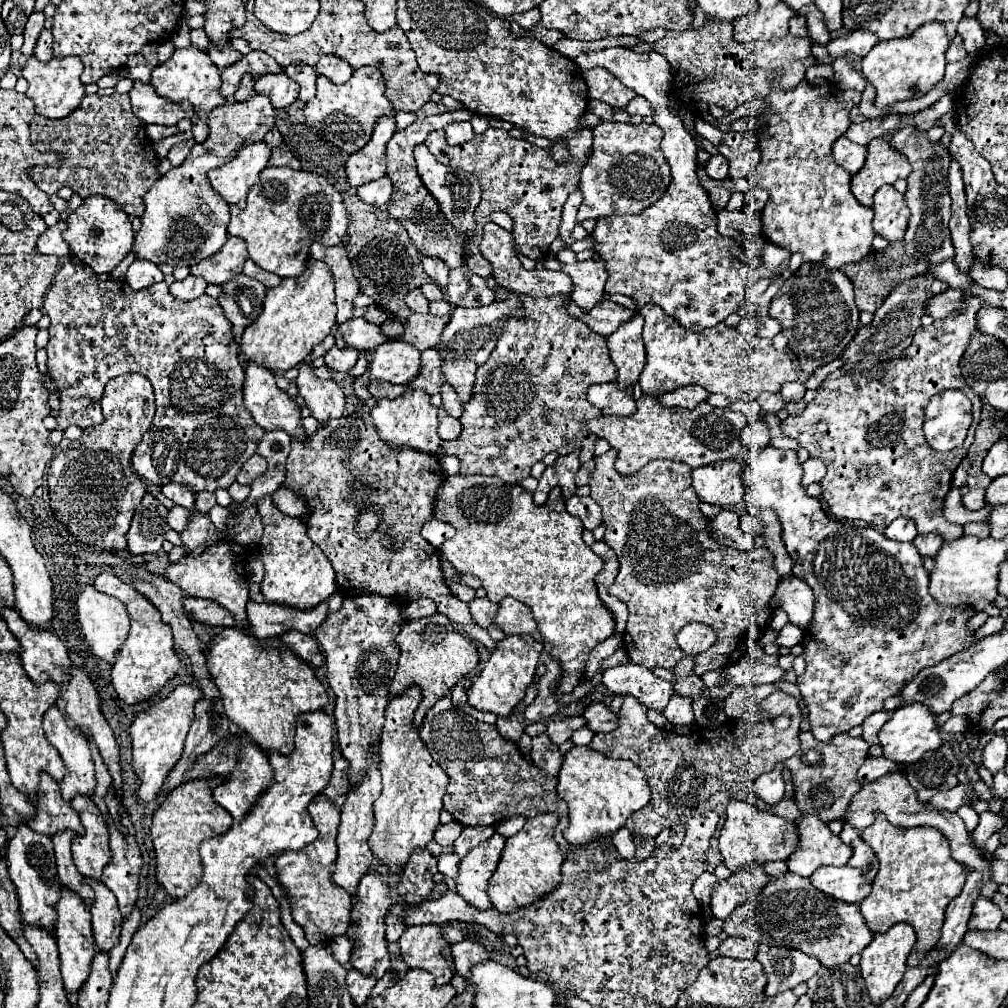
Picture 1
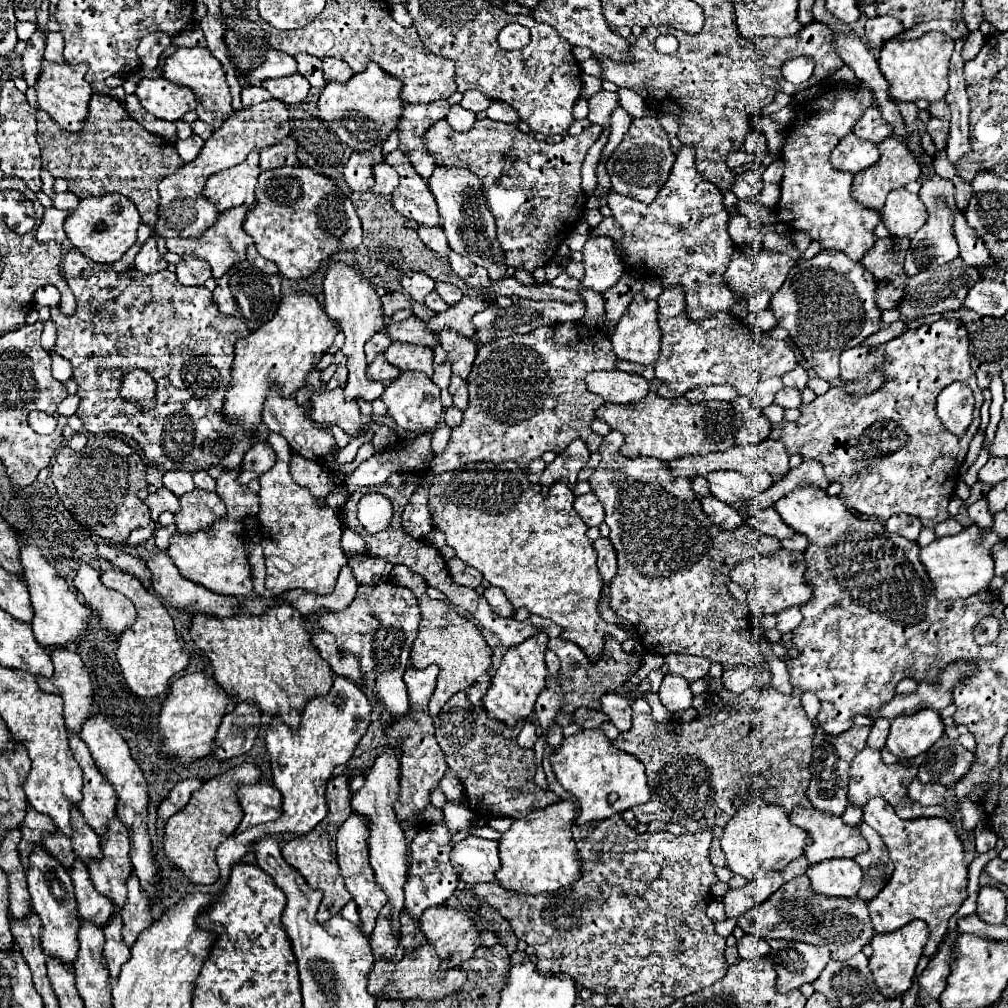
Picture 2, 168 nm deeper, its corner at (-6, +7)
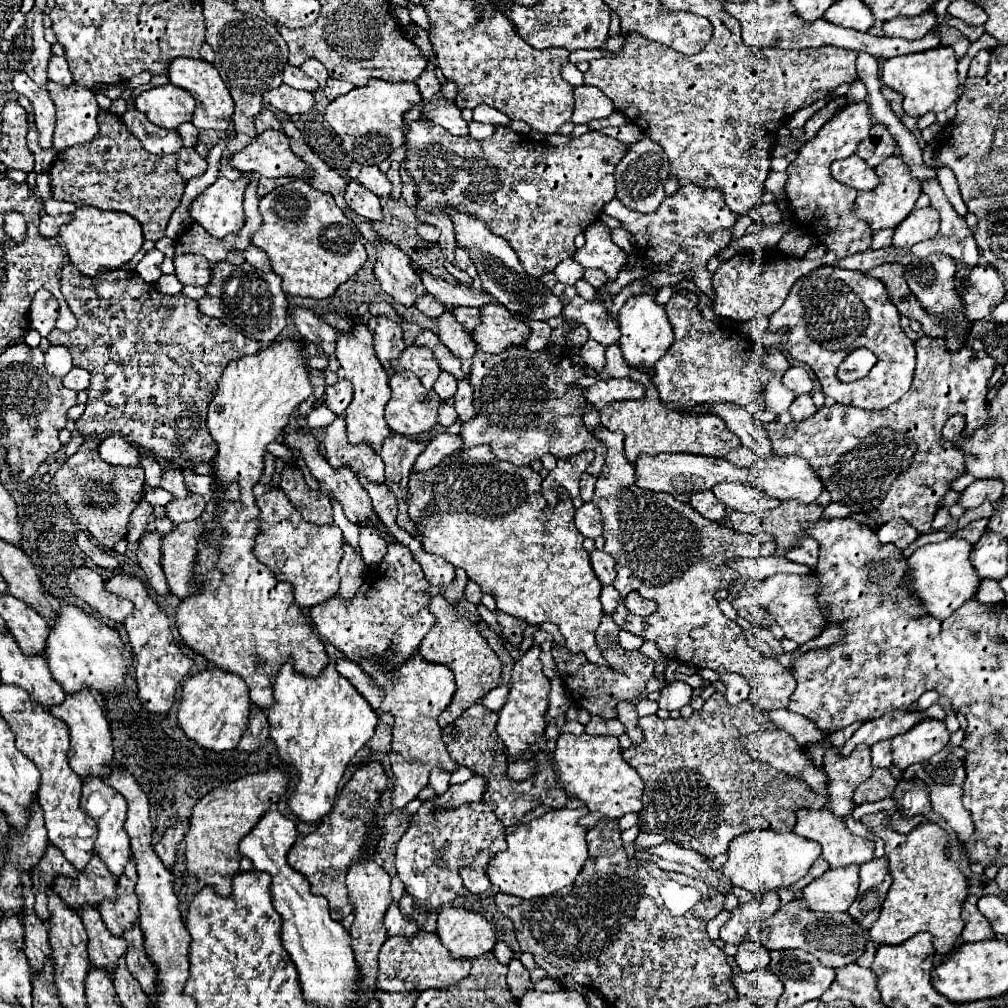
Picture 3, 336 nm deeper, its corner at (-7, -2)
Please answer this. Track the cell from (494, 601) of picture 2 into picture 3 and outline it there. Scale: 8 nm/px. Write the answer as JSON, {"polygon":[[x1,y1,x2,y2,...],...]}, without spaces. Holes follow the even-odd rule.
{"polygon":[[499,609,495,611,495,617,497,617,497,623,501,625,503,633,507,635,507,639,509,639,511,643,519,645,521,639,523,639,523,629,527,627,527,623,523,623,521,619,515,619,515,617,511,617,511,615,505,615,505,613,499,611]]}

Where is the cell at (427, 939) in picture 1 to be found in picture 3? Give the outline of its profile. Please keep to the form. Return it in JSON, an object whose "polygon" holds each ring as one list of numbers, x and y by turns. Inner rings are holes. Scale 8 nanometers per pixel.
{"polygon":[[443,907,437,917,437,935,453,959,473,959,489,953,497,941,493,925,467,909]]}

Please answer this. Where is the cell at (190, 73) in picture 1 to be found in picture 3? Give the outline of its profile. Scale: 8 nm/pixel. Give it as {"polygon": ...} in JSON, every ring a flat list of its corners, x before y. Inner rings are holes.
{"polygon":[[177,57,169,63,169,79,175,87,181,87,185,91,191,93,191,97,195,99,197,107,195,107,195,115,193,115,193,125,197,129,214,129,219,131,227,131,229,129,229,121,233,115,233,99,229,95,227,85,223,83,221,75,217,73,217,69,203,61,203,59,187,59,187,57]]}

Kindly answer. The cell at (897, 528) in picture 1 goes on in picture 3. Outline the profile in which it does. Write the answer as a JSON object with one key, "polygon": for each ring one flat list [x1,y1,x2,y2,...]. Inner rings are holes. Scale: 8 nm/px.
{"polygon":[[891,519,889,523,881,525,879,531,877,531,877,535,879,535,879,539,883,543,893,543,899,549,909,547,919,537,919,533,915,531,915,527,911,527,911,523,903,521,903,519]]}

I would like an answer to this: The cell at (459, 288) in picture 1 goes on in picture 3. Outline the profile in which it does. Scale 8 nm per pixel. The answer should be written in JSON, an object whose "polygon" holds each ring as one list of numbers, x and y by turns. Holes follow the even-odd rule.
{"polygon":[[457,247,457,251,455,251,455,263,457,263,457,267,465,269,475,282,479,281,477,269,473,262,471,262,471,259,469,259,469,255,467,255,467,251,465,251,465,249]]}

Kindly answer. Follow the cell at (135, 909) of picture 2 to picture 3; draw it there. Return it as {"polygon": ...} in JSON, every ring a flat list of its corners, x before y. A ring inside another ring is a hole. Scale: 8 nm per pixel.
{"polygon":[[135,923,131,929,127,929,123,933,125,941,127,941,127,967,129,971,135,975,135,979,141,983,141,989,151,995,155,989,155,965,151,963,147,951,145,951,145,943,143,943,143,931,139,927,139,923]]}

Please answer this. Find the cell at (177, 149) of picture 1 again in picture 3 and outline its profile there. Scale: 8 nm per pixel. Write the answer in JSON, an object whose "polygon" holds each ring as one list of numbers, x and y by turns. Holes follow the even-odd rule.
{"polygon":[[183,147,179,151,179,161,177,161,177,171,179,175,189,181,197,175,203,175,207,169,207,161,195,151,195,147]]}

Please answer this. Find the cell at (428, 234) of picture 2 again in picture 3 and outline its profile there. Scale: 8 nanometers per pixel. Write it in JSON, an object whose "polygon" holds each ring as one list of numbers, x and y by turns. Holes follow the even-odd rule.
{"polygon":[[421,223,421,225,417,227,417,233,419,233,425,241,431,241,431,243,437,243,437,241,439,241,439,235,441,235,441,231,439,231,437,227,431,227,431,225,425,225,425,223]]}

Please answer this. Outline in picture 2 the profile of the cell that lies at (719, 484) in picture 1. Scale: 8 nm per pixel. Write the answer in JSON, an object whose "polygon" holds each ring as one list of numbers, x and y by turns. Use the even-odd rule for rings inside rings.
{"polygon":[[712,472,706,476,710,484,710,494,714,494,718,500,726,504,744,502,764,490,768,490,774,484,774,478,766,472,754,474,754,476,742,476,740,472]]}

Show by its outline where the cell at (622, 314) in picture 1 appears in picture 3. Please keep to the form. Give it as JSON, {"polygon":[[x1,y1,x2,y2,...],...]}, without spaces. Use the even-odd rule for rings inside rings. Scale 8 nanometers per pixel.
{"polygon":[[413,263,413,269,421,275,423,285,427,289,427,293,431,293,433,297,437,297,439,303,443,303,445,307,451,305,467,305,467,307,483,307,487,303,495,303,493,295,489,295,483,289,475,289,473,285,463,285,463,283,447,283,441,279,435,279,423,271,419,271,419,267]]}

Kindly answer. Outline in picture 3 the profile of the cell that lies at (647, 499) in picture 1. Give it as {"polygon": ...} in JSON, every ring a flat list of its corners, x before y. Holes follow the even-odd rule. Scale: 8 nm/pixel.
{"polygon":[[607,429,595,431,597,439,601,439,607,445,607,457,605,457,605,465,601,475,597,477,597,485,595,485,595,493,593,493,593,505,597,505,597,509,603,515,603,537,605,537,605,551,615,559,617,563,617,577,613,581,613,587,619,591,619,607,613,613,613,621,625,629,631,631,635,635,639,635,645,641,653,641,659,651,679,663,691,663,699,669,709,667,713,671,717,671,719,675,723,673,739,673,743,675,749,685,751,685,751,703,759,709,781,709,789,705,789,697,795,691,795,679,791,675,791,671,787,669,785,675,785,667,781,663,777,663,775,659,769,659,765,655,761,655,759,651,749,647,749,641,743,635,743,629,727,619,715,601,715,593,729,587,731,585,731,569,727,567,727,563,731,559,737,557,747,557,747,537,771,537,767,533,759,533,759,535,745,535,739,533,735,529,729,529,721,523,709,521,705,517,701,517,689,503,681,503,677,501,673,495,669,493,655,493,655,491,647,491,635,485,637,481,637,473,635,467,625,459,623,455,623,433,611,433],[637,591,643,599,655,601,657,603,657,611,647,615,647,617,637,617,633,613,627,611,627,607,623,605,623,599,631,593]]}

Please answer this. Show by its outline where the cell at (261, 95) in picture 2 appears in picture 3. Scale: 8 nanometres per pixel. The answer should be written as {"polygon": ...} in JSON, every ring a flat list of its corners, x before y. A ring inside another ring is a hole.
{"polygon":[[261,109,261,113,255,117,255,129,257,131,265,131,267,127,281,127,281,123,277,121,275,113,269,109]]}

